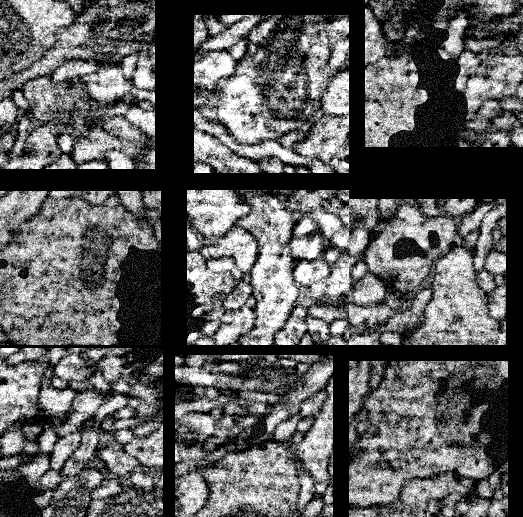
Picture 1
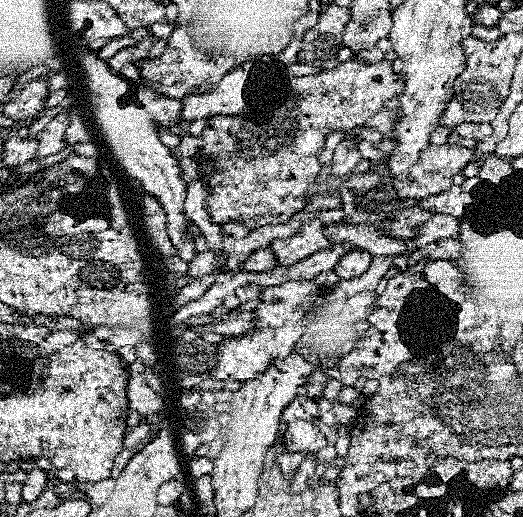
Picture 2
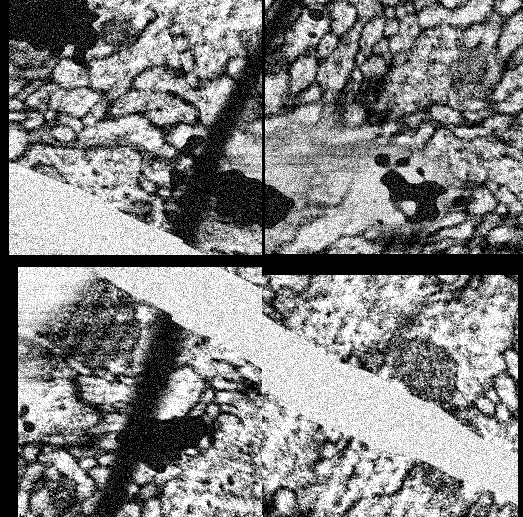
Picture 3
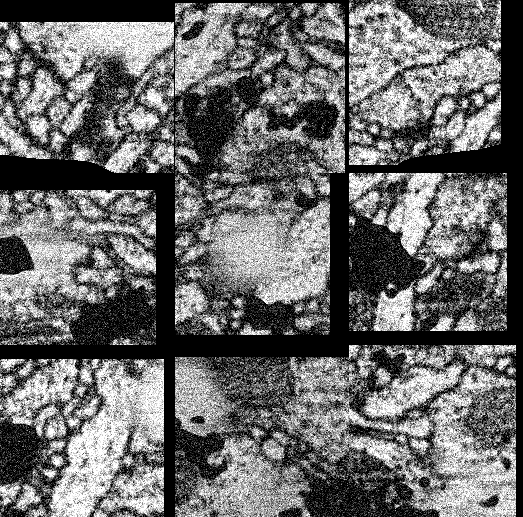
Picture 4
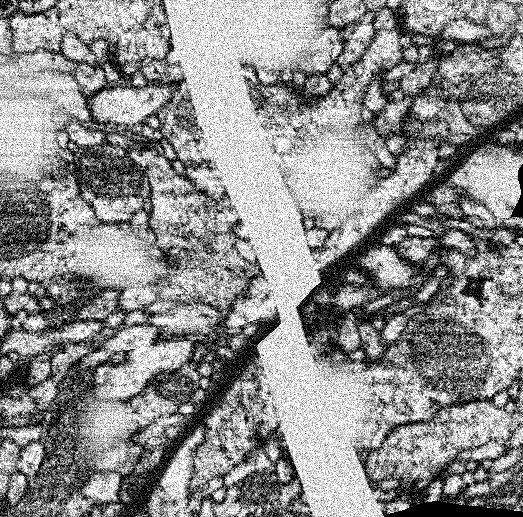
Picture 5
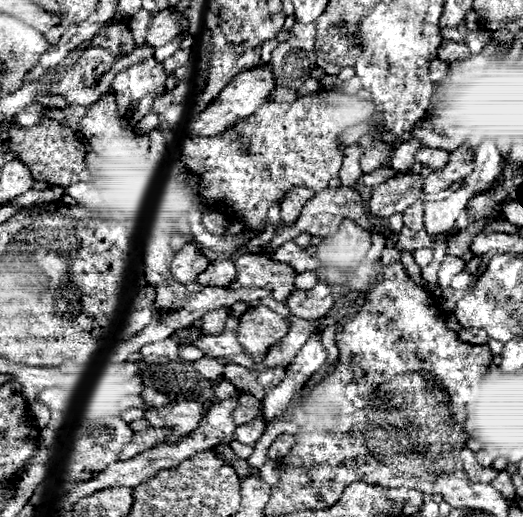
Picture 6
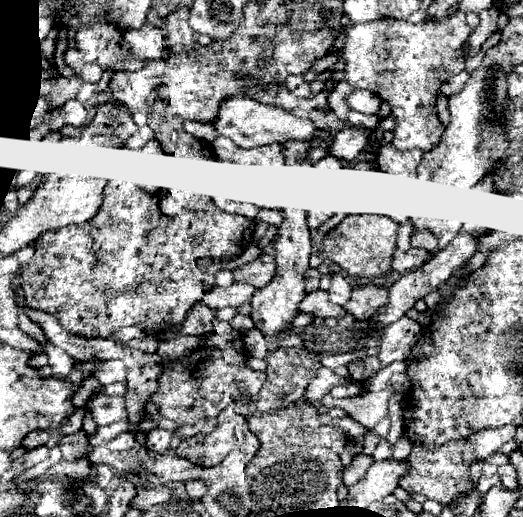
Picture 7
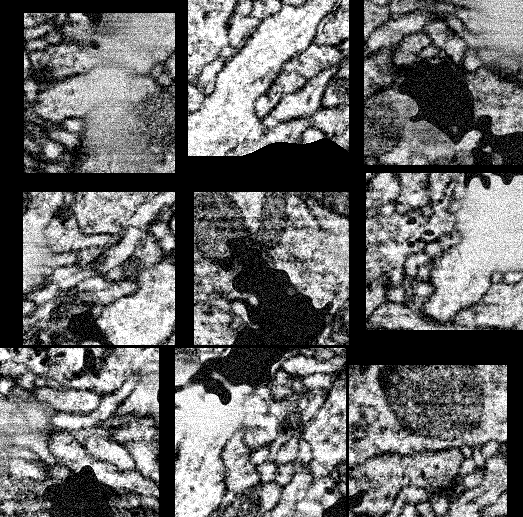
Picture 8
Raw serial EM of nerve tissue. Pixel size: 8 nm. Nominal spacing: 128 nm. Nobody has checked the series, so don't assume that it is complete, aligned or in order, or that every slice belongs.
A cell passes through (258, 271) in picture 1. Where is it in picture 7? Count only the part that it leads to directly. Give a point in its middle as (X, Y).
(274, 307)

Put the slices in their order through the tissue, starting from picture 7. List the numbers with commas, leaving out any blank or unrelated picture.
7, 1, 6, 2, 8, 4, 5, 3

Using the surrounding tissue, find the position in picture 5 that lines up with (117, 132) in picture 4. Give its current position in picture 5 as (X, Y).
(74, 500)

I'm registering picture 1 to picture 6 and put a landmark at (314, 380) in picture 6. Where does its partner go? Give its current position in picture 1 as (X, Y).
(376, 372)

